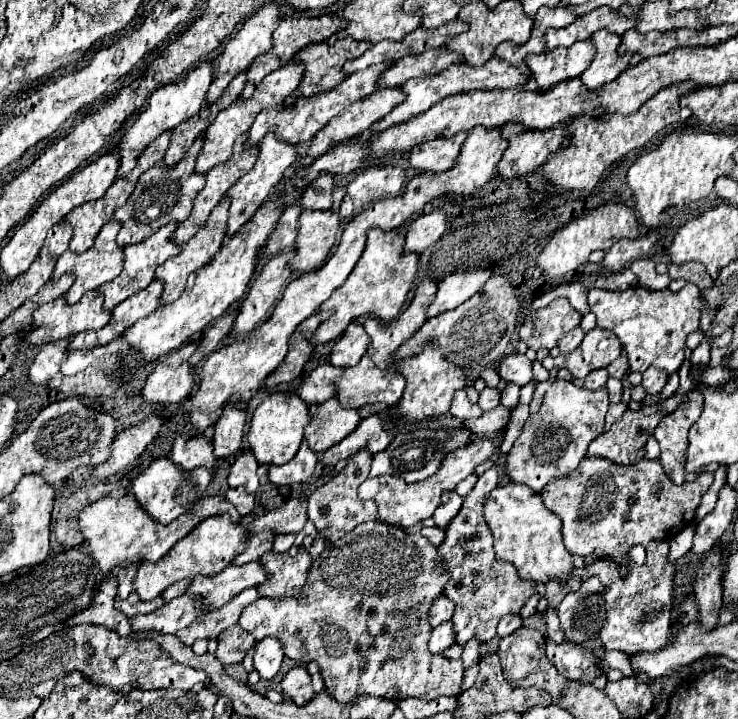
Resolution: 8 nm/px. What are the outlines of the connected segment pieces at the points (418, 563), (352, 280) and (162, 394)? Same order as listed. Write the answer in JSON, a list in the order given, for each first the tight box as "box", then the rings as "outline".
[{"box":[239,521,463,703],"outline":[[[369,521],[369,523],[363,523],[363,525],[357,525],[351,533],[343,535],[339,541],[333,541],[325,547],[325,551],[321,553],[321,557],[315,561],[315,565],[311,567],[311,573],[309,573],[309,579],[307,579],[307,585],[293,597],[289,599],[269,599],[269,597],[261,597],[257,599],[255,603],[247,605],[243,611],[241,611],[241,617],[239,617],[239,625],[257,639],[265,639],[265,637],[273,637],[277,639],[283,649],[285,649],[285,655],[289,659],[295,659],[295,661],[317,661],[319,667],[321,667],[321,675],[323,675],[323,681],[325,681],[325,691],[335,697],[339,703],[345,703],[345,701],[351,701],[353,697],[357,695],[373,695],[373,697],[385,697],[385,699],[391,699],[391,701],[397,701],[397,699],[405,699],[405,697],[419,697],[419,699],[425,699],[425,701],[431,701],[431,699],[437,699],[441,695],[451,695],[451,697],[457,697],[461,693],[461,685],[463,685],[463,661],[447,659],[447,657],[435,657],[431,651],[429,651],[429,637],[431,637],[431,625],[427,621],[427,615],[429,615],[429,609],[431,609],[431,603],[435,601],[435,597],[439,597],[445,589],[449,581],[449,571],[445,567],[445,563],[439,559],[439,551],[437,547],[433,547],[423,535],[419,533],[407,533],[405,529],[401,527],[393,527],[393,525],[387,525],[383,521]]]},{"box":[311,229,417,345],"outline":[[[371,229],[367,235],[367,247],[347,277],[347,281],[325,301],[319,305],[317,313],[331,311],[331,317],[323,321],[311,337],[311,345],[329,343],[337,339],[347,325],[357,317],[377,317],[381,321],[391,321],[403,307],[407,293],[413,285],[417,273],[417,255],[401,255],[403,253],[403,229],[393,229],[383,233],[381,229]]]},{"box":[141,343,197,407],"outline":[[[187,343],[155,365],[155,369],[151,371],[141,389],[141,399],[145,403],[167,407],[187,397],[193,385],[191,367],[187,361],[193,355],[195,345],[197,343]]]}]

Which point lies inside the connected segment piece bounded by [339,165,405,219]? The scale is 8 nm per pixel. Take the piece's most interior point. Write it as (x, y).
(375, 183)

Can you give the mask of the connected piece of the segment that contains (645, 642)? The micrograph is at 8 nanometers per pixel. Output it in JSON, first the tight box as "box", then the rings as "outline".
{"box":[585,541,677,655],"outline":[[[651,541],[647,545],[647,559],[649,561],[641,567],[631,567],[625,577],[621,576],[621,567],[615,561],[603,559],[585,567],[589,577],[599,577],[606,587],[604,598],[607,625],[599,633],[605,649],[617,649],[625,655],[639,655],[647,651],[653,653],[669,645],[677,571],[677,565],[668,560],[669,541]]]}

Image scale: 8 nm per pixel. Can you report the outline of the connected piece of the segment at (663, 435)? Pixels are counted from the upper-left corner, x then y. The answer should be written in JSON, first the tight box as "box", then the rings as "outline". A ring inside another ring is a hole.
{"box":[655,385,707,483],"outline":[[[707,385],[689,391],[687,401],[673,413],[665,415],[655,427],[655,439],[661,445],[661,465],[673,483],[685,483],[685,451],[687,433],[703,411],[703,393]]]}

